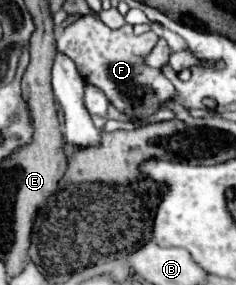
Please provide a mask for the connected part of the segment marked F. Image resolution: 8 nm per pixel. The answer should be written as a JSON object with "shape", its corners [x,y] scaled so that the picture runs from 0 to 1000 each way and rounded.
{"shape":[[[339,56],[271,98],[271,154],[246,154],[246,182],[288,196],[322,225],[356,288],[432,316],[500,393],[585,442],[610,442],[653,393],[746,337],[737,295],[678,253],[678,239],[636,239],[610,218],[661,147],[669,126],[653,112],[585,126],[551,84],[475,105],[398,56]]]}

